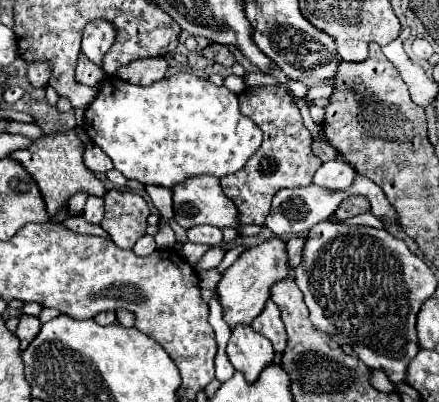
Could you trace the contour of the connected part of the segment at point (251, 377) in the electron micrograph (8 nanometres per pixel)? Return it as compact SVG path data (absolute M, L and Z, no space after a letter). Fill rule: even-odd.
M235 327L231 331L231 339L227 343L227 359L235 367L235 371L243 373L247 383L259 379L259 373L273 361L271 343L255 333L251 327Z

